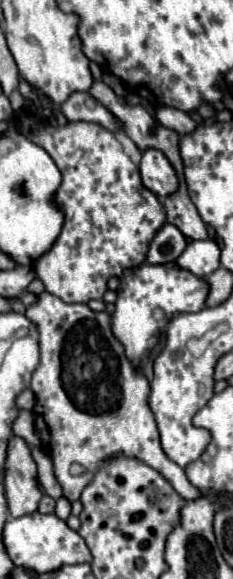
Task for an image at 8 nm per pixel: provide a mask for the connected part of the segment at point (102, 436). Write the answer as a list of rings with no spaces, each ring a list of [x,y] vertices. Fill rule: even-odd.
[[[43,292],[39,302],[29,306],[25,316],[37,326],[39,332],[39,364],[31,378],[31,390],[35,394],[35,430],[41,440],[43,450],[53,460],[53,472],[57,482],[63,488],[63,496],[69,502],[79,500],[81,490],[89,484],[103,458],[123,452],[125,456],[135,456],[147,466],[159,470],[171,486],[185,498],[201,498],[203,494],[185,478],[185,470],[177,466],[169,456],[161,450],[157,422],[153,412],[149,410],[149,382],[143,374],[137,374],[133,364],[127,360],[121,342],[111,332],[111,316],[107,312],[93,312],[87,304],[67,304],[61,298]],[[71,464],[81,464],[85,472],[81,476],[71,476]]]

